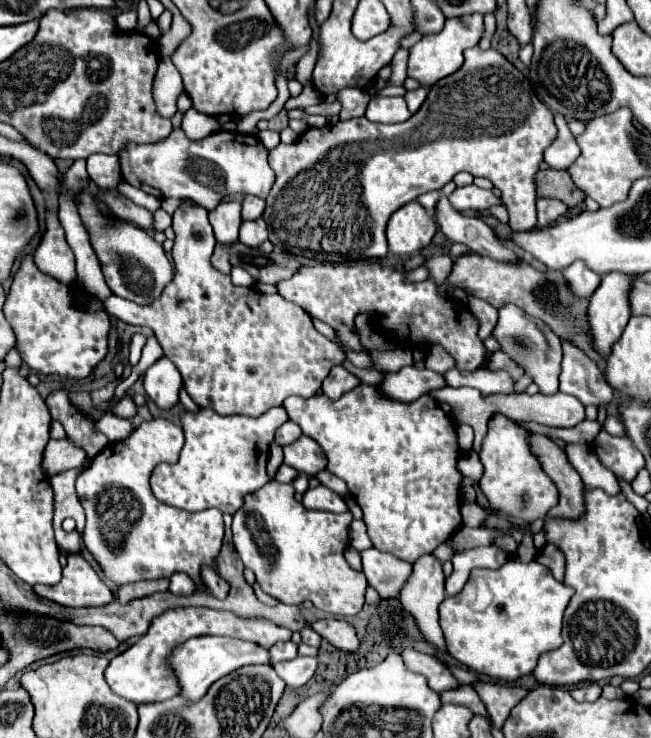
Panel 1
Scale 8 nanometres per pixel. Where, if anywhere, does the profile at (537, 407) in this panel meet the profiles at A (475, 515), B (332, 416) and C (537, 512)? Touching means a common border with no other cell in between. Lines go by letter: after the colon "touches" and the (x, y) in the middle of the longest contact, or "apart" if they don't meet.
A: apart
B: touches (434, 399)
C: touches (488, 425)

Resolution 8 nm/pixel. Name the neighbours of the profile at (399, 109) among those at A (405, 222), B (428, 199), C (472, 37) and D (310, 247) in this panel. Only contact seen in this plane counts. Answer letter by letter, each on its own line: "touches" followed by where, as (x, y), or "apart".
A: apart
B: apart
C: apart
D: touches (387, 124)

